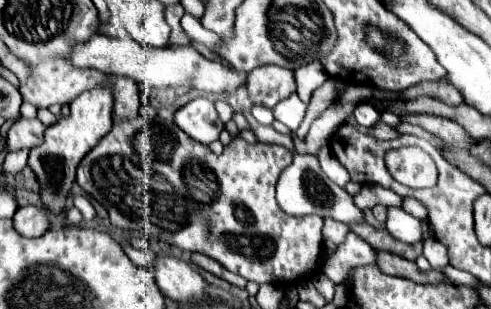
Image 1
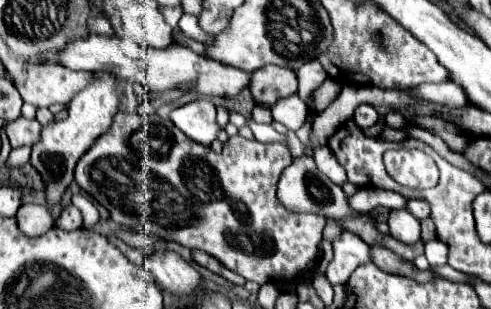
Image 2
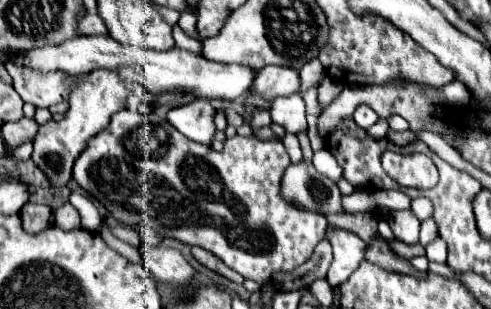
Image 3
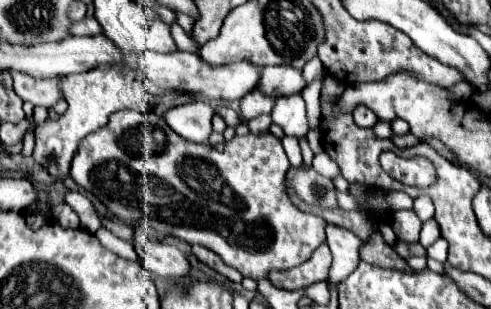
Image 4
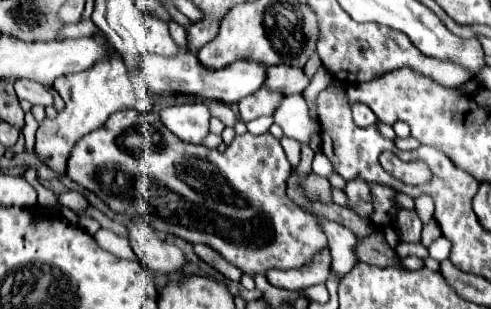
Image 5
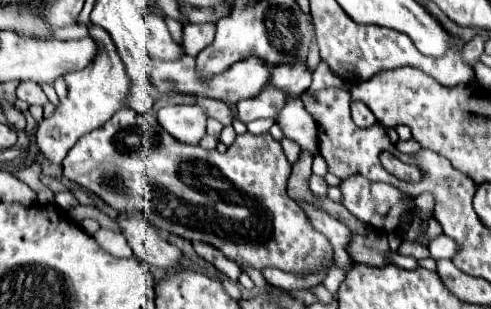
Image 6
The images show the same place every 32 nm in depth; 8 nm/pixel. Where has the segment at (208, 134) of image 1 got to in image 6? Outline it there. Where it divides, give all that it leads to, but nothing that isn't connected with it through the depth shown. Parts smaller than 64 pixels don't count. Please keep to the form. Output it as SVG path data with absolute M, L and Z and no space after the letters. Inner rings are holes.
M164 106L156 116L158 124L178 142L198 144L206 134L206 112L200 106Z

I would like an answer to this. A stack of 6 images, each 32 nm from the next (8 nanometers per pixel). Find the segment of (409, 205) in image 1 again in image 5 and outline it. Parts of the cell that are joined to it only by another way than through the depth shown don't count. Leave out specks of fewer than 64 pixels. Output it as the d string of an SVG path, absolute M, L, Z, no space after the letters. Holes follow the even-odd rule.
M422 194L414 202L416 202L416 214L426 224L434 216L434 202L432 202L432 198L428 194Z

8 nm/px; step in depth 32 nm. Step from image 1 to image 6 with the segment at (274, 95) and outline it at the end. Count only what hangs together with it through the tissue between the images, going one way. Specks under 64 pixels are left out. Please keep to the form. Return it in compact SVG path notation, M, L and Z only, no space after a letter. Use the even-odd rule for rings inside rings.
M302 62L302 64L280 64L280 66L272 68L270 84L276 88L284 88L286 92L292 92L298 96L300 92L310 88L312 72L306 66L306 62Z

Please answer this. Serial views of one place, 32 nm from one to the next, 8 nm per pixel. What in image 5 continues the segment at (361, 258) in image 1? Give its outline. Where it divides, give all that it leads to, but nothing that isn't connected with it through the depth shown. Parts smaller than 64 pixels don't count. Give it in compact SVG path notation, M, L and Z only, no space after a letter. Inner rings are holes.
M316 216L318 218L318 226L322 228L322 232L328 238L330 244L330 254L332 254L332 270L338 272L340 276L348 274L354 266L356 266L356 256L354 256L354 244L356 244L356 236L344 228L338 222L332 222L328 218Z

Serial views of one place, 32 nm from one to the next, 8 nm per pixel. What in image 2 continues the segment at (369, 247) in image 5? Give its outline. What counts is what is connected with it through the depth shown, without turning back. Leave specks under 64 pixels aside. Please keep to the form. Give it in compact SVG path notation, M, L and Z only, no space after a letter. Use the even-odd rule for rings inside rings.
M372 246L372 248L370 248L370 260L372 260L378 268L382 268L384 272L390 272L390 274L408 276L408 278L414 278L414 280L432 280L432 276L434 276L432 270L420 272L412 262L396 256L394 252L390 252L390 250L384 248L384 246Z

